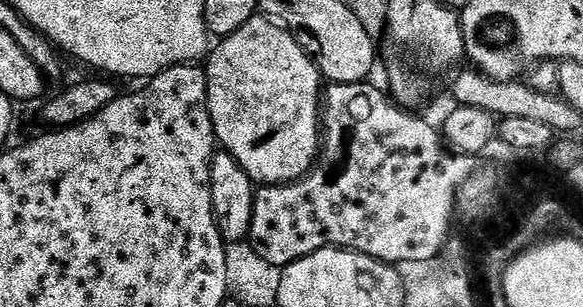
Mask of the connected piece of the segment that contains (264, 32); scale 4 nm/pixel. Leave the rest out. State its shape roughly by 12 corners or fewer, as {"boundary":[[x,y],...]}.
{"boundary":[[255,16],[211,49],[217,145],[285,186],[320,149],[320,75]]}

